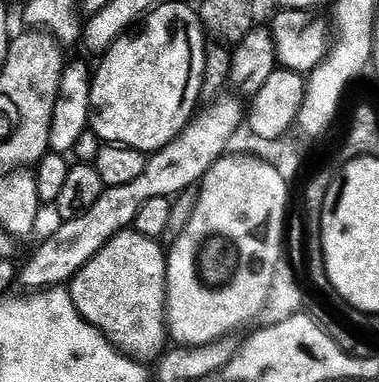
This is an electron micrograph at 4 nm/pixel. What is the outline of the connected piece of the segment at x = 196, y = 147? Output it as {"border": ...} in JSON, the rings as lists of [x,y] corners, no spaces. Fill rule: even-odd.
{"border":[[[222,96],[205,109],[199,109],[175,139],[149,157],[146,170],[138,178],[122,186],[105,187],[86,214],[63,221],[54,236],[21,269],[21,285],[24,284],[28,290],[43,290],[69,283],[102,246],[135,223],[142,202],[156,197],[172,198],[190,186],[195,187],[227,153],[227,146],[239,124],[243,123],[245,112],[245,105],[242,106],[230,96]]]}

